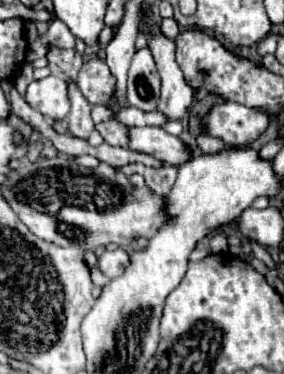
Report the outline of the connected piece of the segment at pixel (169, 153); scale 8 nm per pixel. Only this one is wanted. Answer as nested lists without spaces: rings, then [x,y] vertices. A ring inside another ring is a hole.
[[[133,126],[129,128],[129,148],[137,150],[137,152],[145,152],[145,154],[153,154],[155,158],[163,160],[165,164],[183,164],[189,158],[189,150],[187,146],[167,134],[163,128],[159,126]]]

